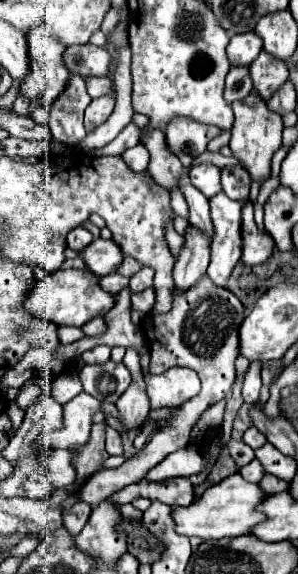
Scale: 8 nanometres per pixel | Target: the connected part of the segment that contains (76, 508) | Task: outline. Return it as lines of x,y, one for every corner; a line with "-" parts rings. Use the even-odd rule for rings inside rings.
76,501
76,503
70,503
62,509
62,517
64,517
64,527
70,535
78,535
82,531
82,527
86,525
88,517
90,517
90,511
92,507
86,505
84,501

